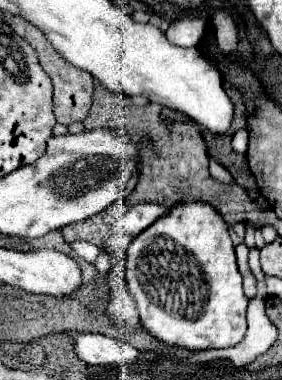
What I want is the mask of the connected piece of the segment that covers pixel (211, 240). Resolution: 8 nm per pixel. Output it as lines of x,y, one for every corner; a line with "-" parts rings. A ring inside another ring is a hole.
207,204
173,206
165,220
157,220
133,240
125,264
141,324
165,346
229,348
245,336
249,300
243,294
233,242
221,214

